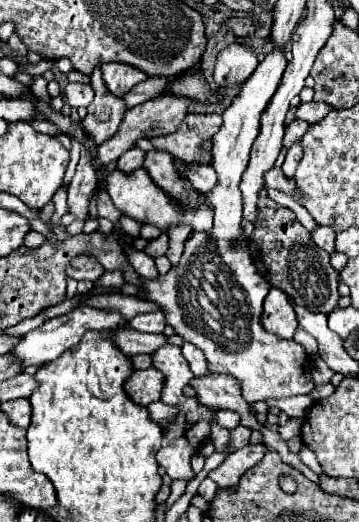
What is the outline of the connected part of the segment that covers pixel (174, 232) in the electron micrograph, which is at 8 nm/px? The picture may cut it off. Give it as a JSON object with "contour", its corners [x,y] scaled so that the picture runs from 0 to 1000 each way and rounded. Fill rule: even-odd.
{"contour":[[[479,433],[468,441],[468,452],[474,452],[474,475],[468,475],[468,498],[479,502],[479,510],[496,510],[501,502],[501,490],[507,490],[507,479],[513,479],[513,464],[518,456],[529,452],[529,433]]]}

